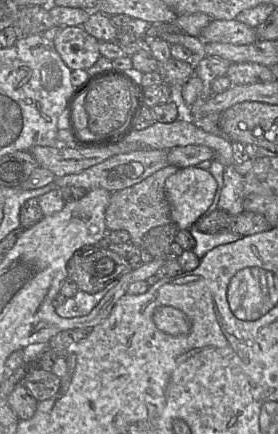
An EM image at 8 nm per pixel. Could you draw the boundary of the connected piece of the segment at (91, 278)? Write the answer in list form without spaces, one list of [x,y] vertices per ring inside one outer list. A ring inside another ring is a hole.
[[[86,245],[78,249],[67,263],[68,278],[74,281],[79,290],[87,293],[97,293],[110,282],[118,280],[133,269],[129,262],[108,248],[97,245]]]

